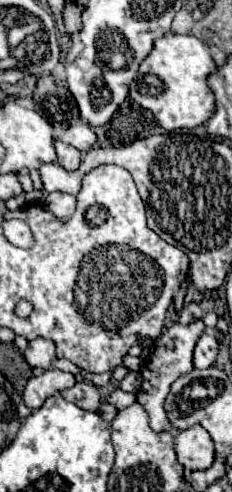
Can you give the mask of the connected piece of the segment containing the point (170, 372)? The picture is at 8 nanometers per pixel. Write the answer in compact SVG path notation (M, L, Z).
M196 320L188 326L182 326L182 324L172 324L168 326L152 344L150 348L150 356L148 360L144 362L144 366L140 368L140 376L142 376L142 386L136 394L138 398L138 404L148 412L148 418L150 418L150 428L154 432L168 432L170 430L170 424L166 424L166 412L164 412L164 400L170 392L170 384L178 378L178 376L184 376L186 372L192 372L194 366L192 366L192 350L198 342L198 338L202 336L204 332L204 324L202 320Z

